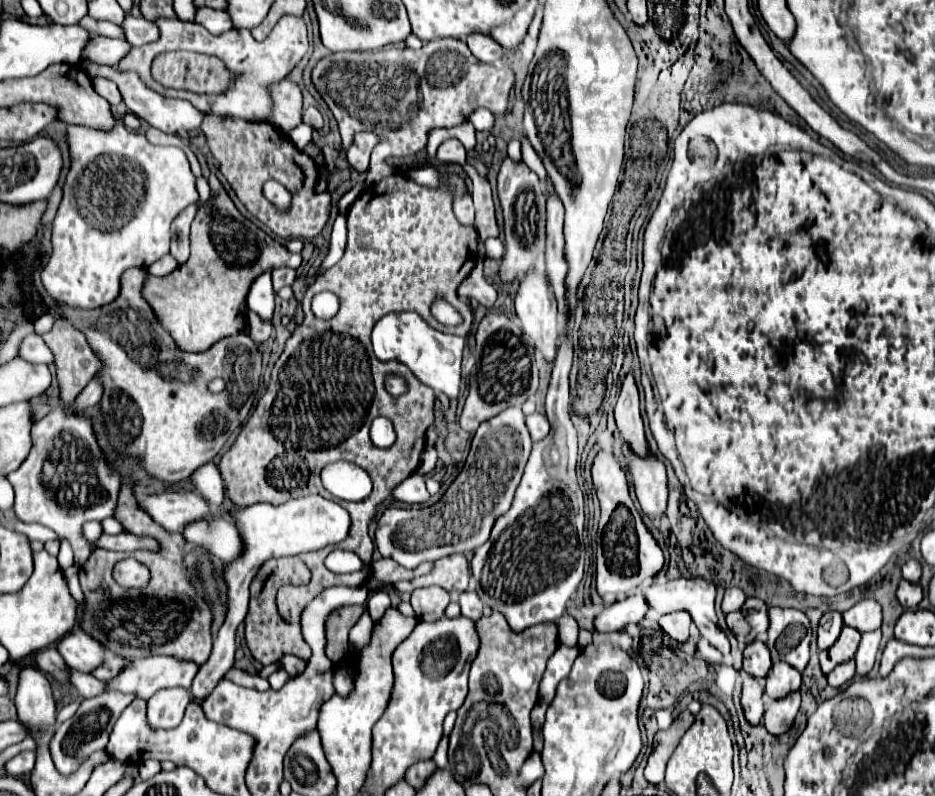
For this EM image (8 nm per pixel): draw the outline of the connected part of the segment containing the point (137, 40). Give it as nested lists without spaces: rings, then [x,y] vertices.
[[[127,14],[125,22],[121,24],[121,30],[125,34],[125,40],[131,46],[143,46],[147,42],[155,42],[159,38],[159,30],[153,22],[141,18],[141,16],[133,16]]]

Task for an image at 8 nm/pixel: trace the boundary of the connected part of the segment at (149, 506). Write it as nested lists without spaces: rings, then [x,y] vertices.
[[[197,492],[151,494],[139,500],[139,506],[167,532],[181,532],[185,524],[209,514],[209,502]]]

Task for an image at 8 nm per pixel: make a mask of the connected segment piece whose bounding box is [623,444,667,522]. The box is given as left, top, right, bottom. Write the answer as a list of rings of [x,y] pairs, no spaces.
[[[623,444],[623,452],[629,460],[629,468],[633,474],[635,494],[643,508],[643,512],[657,522],[667,508],[667,474],[665,464],[657,460],[653,454],[647,458],[637,458],[627,444]]]

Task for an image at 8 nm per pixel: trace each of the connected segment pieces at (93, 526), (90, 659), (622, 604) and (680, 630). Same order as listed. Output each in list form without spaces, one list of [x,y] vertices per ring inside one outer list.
[[[87,522],[87,524],[83,524],[81,532],[83,532],[83,538],[93,544],[101,536],[101,526],[99,526],[99,522]]]
[[[77,628],[57,642],[57,650],[65,658],[65,664],[79,672],[91,672],[105,658],[105,648]]]
[[[627,596],[625,600],[619,600],[607,608],[595,618],[593,626],[599,634],[617,632],[627,624],[639,624],[647,612],[647,602],[643,596]]]
[[[679,610],[679,612],[673,612],[673,614],[667,614],[659,620],[659,626],[675,640],[679,642],[685,642],[689,638],[689,624],[691,624],[691,618],[689,614],[685,614],[685,610]]]

